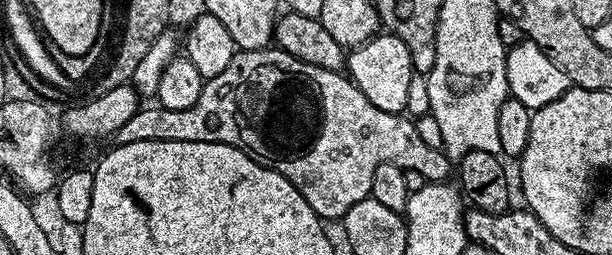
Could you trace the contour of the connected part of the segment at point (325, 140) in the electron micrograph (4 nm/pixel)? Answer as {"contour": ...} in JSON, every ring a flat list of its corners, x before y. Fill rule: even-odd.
{"contour":[[275,46,250,50,249,52,237,51,236,56,230,58,230,66,226,66,226,70,222,70,222,74,218,74,204,82,202,94,198,94,198,102,194,102,194,106,190,106,186,110,170,110,159,106,148,107,152,106,137,108,134,118,127,120,115,132,114,140,116,144,129,144,130,142,210,142,211,144,229,144,238,150,242,150,254,162,282,174,282,178,286,178,296,187,298,194,302,194,302,198,306,198,310,210,314,210,314,214,324,222,329,222,328,220,342,221,356,202,371,197,374,170,378,170,380,164,393,164,403,169,413,168,418,170,427,182,444,182,449,179,448,163,450,163,450,157,448,153,441,149,426,146,424,139,421,139,421,135,418,134,415,123,407,115,378,110,378,106,374,106,374,102,370,102,370,98,366,98,366,94,362,94,362,90,358,90,358,86,352,83,351,79,343,71,331,72,322,66,307,64]]}

